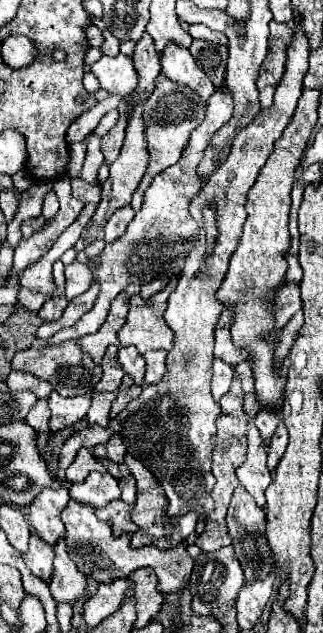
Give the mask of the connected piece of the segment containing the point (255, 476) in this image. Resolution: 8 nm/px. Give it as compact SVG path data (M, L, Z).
M251 423L247 431L249 451L245 463L237 469L237 477L247 493L251 493L259 507L265 509L265 489L271 483L271 473L267 469L267 447L261 441L257 427Z

